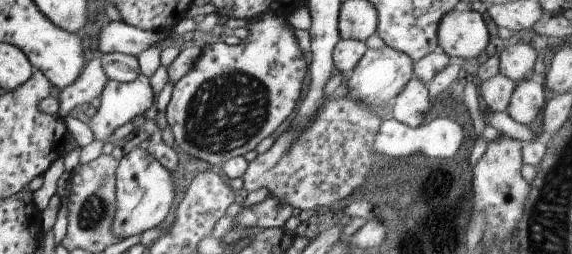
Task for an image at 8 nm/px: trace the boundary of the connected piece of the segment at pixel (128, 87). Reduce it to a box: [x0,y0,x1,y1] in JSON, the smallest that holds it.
[87,72,155,140]

